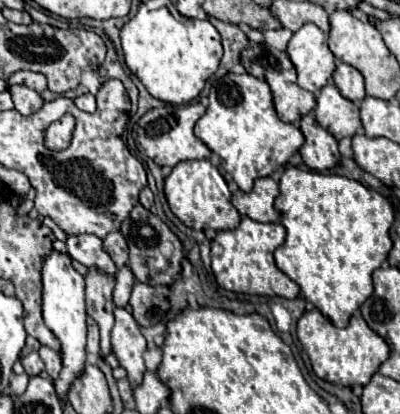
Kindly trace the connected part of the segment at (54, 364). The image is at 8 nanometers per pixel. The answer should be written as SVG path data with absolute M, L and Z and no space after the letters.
M40 347L40 357L42 357L42 361L46 363L46 371L48 371L48 375L50 375L50 379L54 381L54 379L58 379L58 375L60 375L60 371L62 371L62 359L60 359L60 355L56 353L56 351L52 351L52 349L48 349L48 347Z

